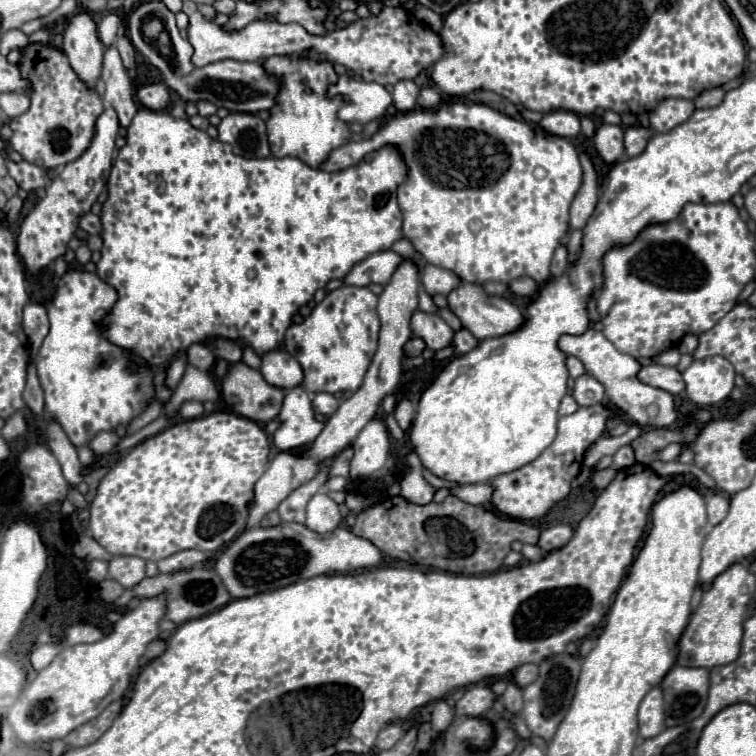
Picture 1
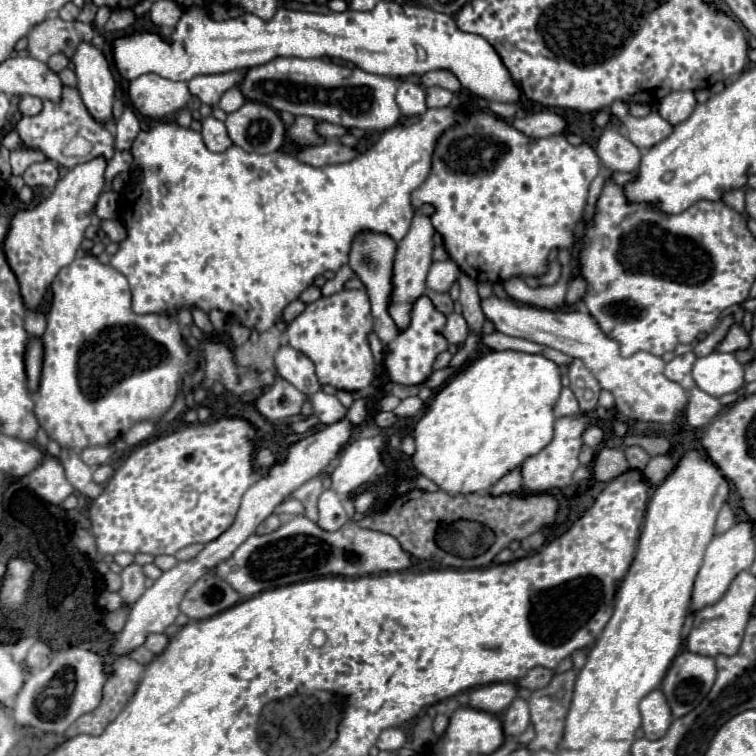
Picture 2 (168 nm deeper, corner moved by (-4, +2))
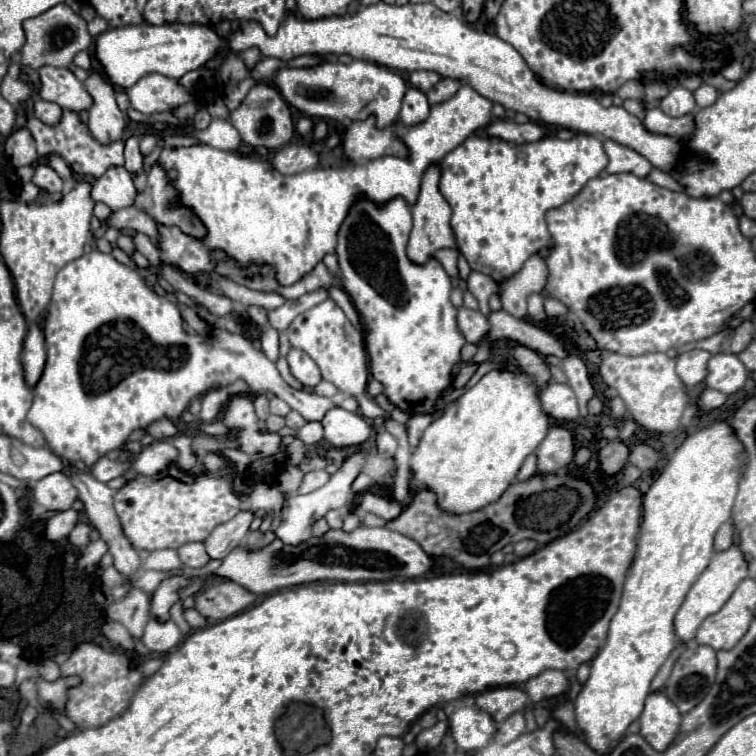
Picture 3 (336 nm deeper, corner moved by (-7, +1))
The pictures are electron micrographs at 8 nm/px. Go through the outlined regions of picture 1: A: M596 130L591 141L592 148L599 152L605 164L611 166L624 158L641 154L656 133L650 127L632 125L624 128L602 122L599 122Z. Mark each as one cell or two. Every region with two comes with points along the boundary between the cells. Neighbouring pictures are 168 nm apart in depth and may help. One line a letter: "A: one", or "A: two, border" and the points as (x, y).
A: two, border (625, 128), (623, 130), (623, 144), (626, 157)

